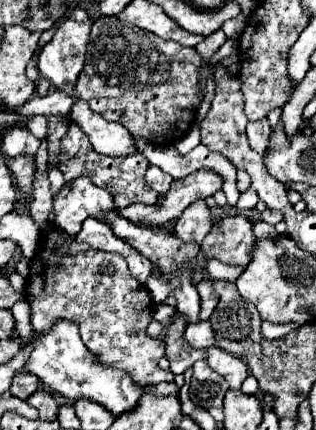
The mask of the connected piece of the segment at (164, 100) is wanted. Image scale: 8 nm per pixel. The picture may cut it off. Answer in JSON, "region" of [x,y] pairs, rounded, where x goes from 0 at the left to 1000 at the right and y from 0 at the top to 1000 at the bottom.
{"region":[[[316,40],[291,72],[285,72],[285,100],[272,119],[272,151],[247,179],[247,193],[234,202],[234,216],[215,221],[203,212],[158,212],[146,226],[108,221],[82,244],[57,249],[51,263],[70,277],[89,277],[101,267],[215,267],[228,249],[228,226],[278,235],[285,253],[316,263],[342,281],[373,281],[386,286],[424,319],[449,319],[475,333],[500,337],[538,337],[557,333],[570,319],[582,319],[620,272],[620,253],[639,235],[627,188],[633,188],[633,151],[639,133],[620,123],[614,109],[576,109],[557,95],[519,95],[500,81],[437,67],[418,58],[405,67],[373,40]]]}

